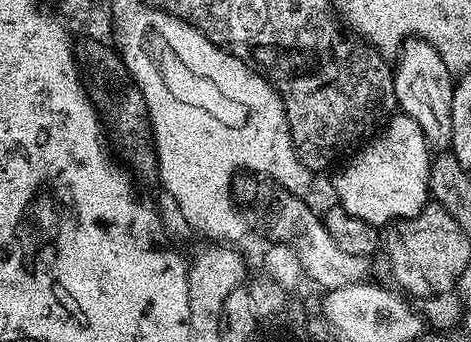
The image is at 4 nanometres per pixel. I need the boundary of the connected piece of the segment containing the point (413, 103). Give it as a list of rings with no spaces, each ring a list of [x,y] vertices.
[[[411,39],[402,44],[396,57],[394,70],[394,90],[398,100],[397,108],[407,113],[416,123],[420,123],[420,131],[424,131],[426,142],[431,150],[446,151],[451,148],[452,139],[452,95],[455,78],[450,68],[440,59],[436,47],[432,47],[421,39]]]

